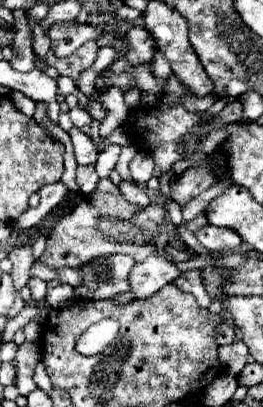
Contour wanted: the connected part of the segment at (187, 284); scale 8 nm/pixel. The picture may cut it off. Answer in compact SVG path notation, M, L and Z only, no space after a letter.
M185 271L185 273L181 273L173 281L173 285L177 285L185 293L191 293L197 299L199 307L209 307L211 297L207 295L207 289L203 287L203 275L199 275L199 271Z

